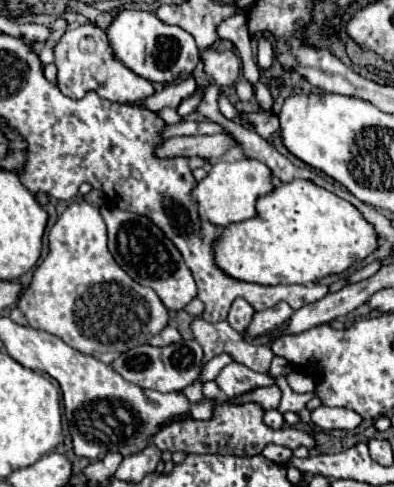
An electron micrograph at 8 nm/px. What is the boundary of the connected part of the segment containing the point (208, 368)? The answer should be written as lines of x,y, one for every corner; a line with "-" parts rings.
217,355
217,357
213,357
211,361
207,361
207,363
205,363
205,367
203,367
203,371
201,371
199,381
201,381
201,383
215,381
215,377
219,375
219,371
221,371
227,363
231,363
231,357
229,357
229,355

